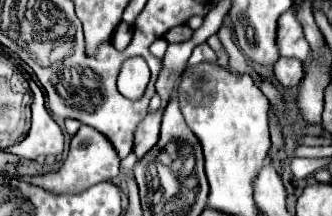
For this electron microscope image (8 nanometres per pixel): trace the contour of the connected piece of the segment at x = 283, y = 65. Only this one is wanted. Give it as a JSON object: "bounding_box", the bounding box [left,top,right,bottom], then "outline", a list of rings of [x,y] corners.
{"bounding_box":[275,57,303,87],"outline":[[[281,57],[275,67],[275,77],[283,87],[293,87],[303,79],[303,65],[299,59]]]}

